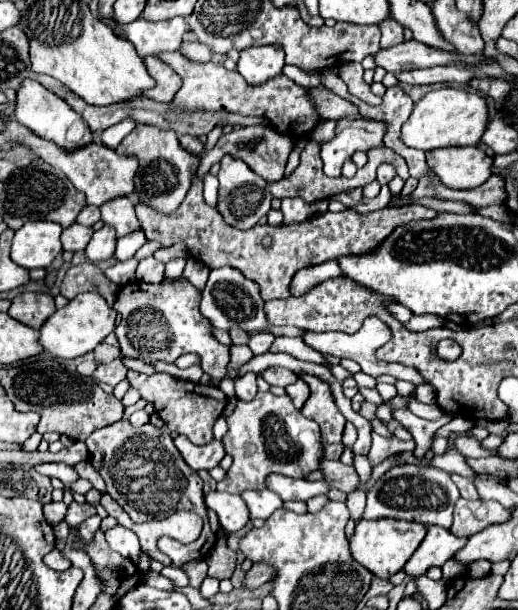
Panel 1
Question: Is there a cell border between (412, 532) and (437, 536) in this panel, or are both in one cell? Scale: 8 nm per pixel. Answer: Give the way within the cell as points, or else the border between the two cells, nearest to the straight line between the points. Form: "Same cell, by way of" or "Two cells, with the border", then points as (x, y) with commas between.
Two cells, with the border (403, 569), (414, 554), (414, 551), (418, 549), (420, 543), (424, 540), (427, 526)

